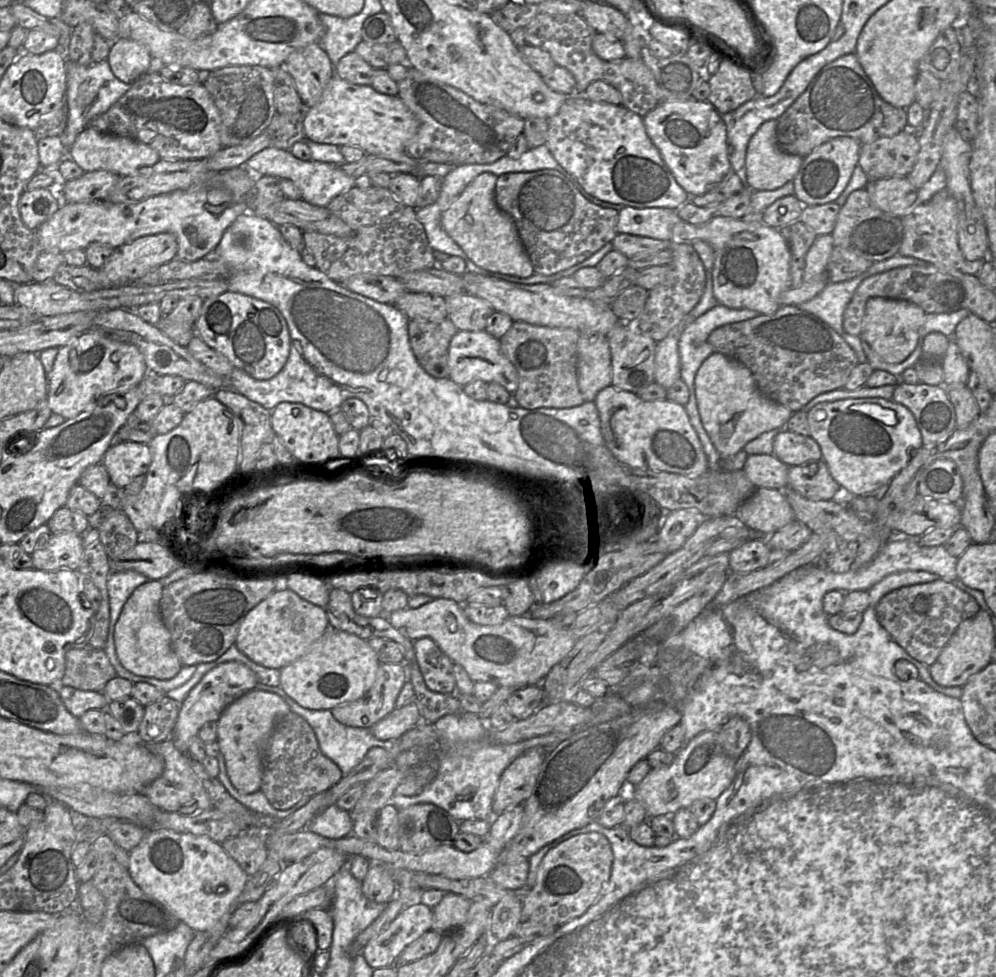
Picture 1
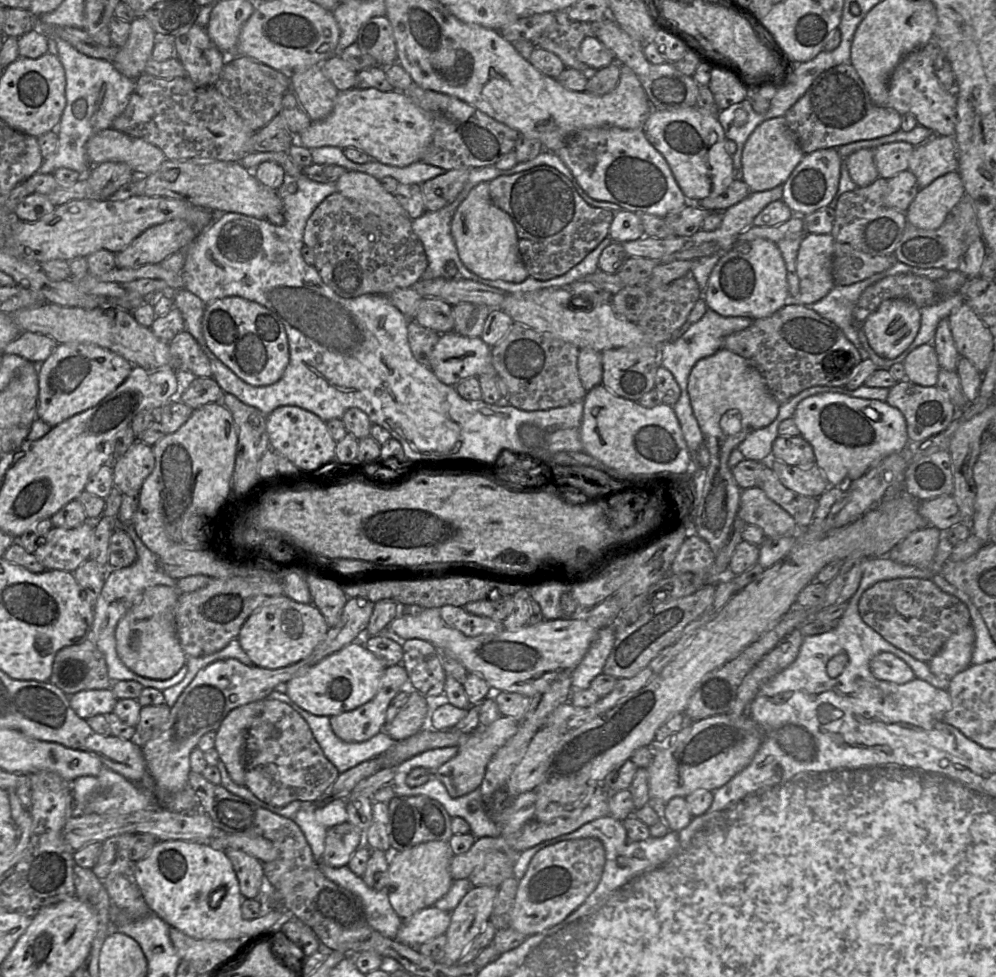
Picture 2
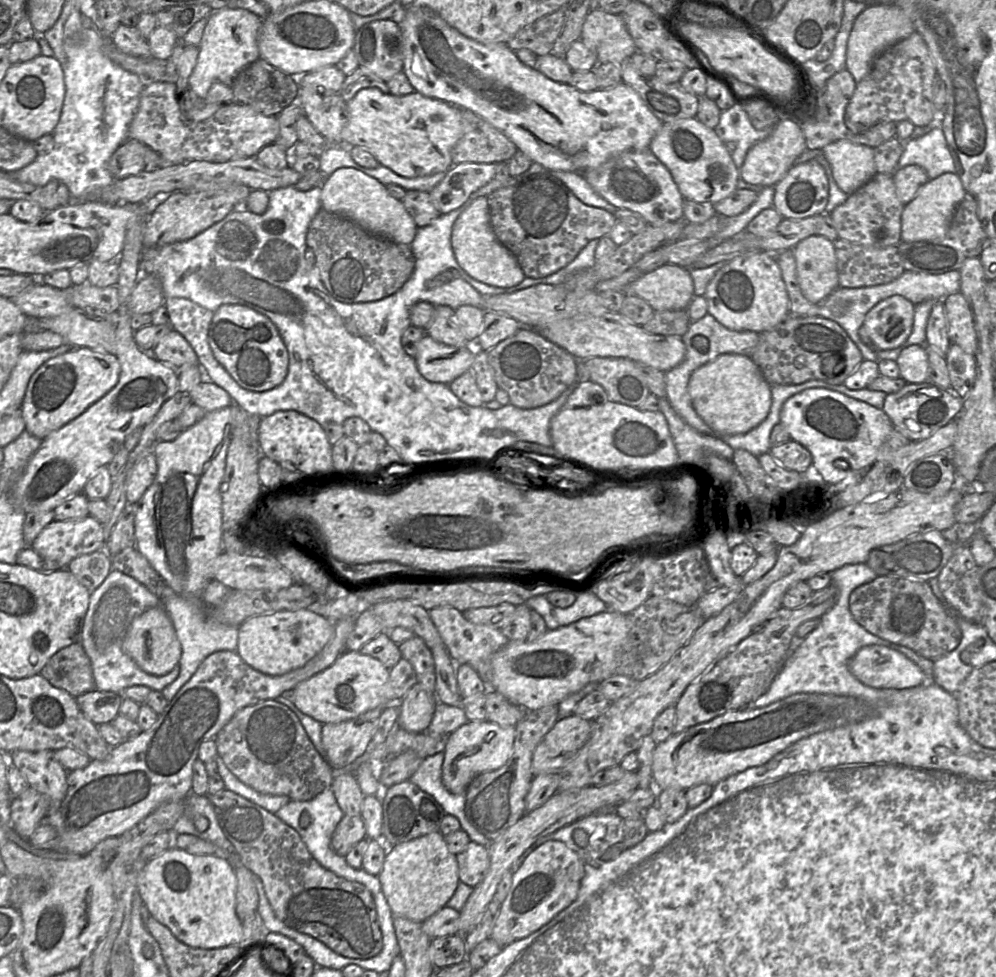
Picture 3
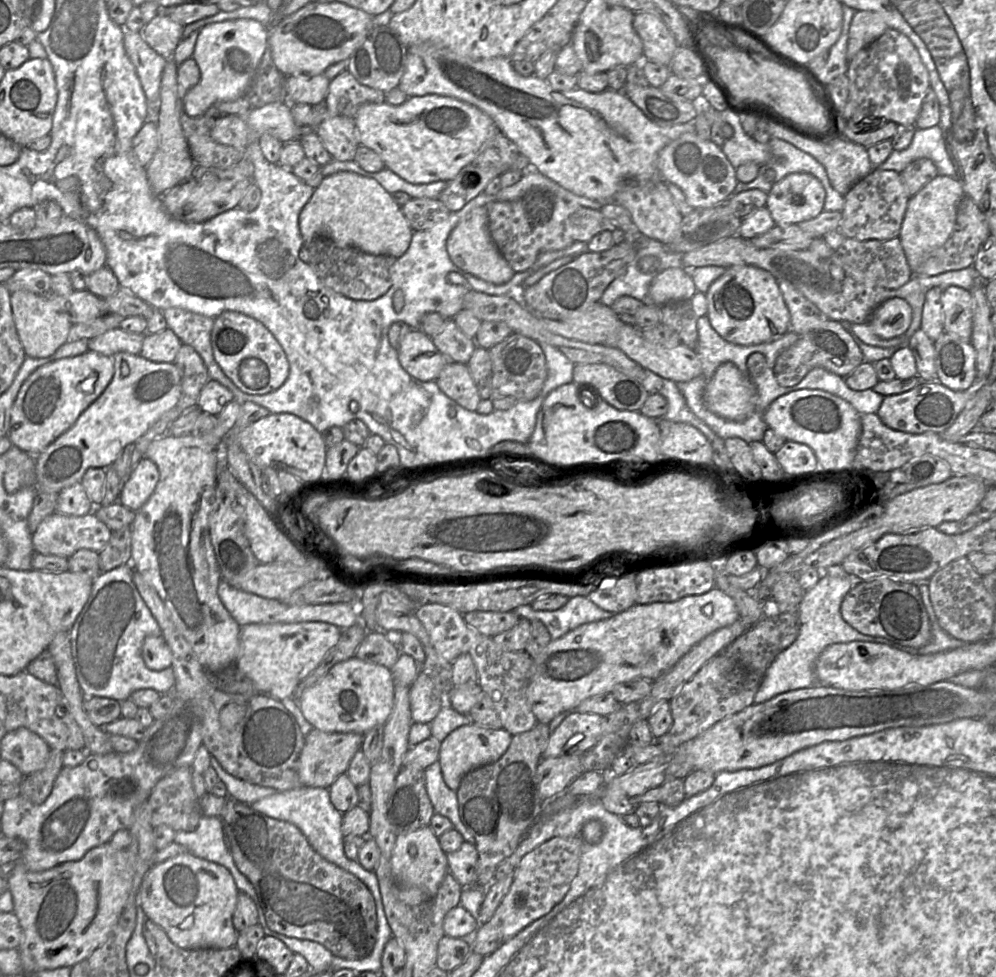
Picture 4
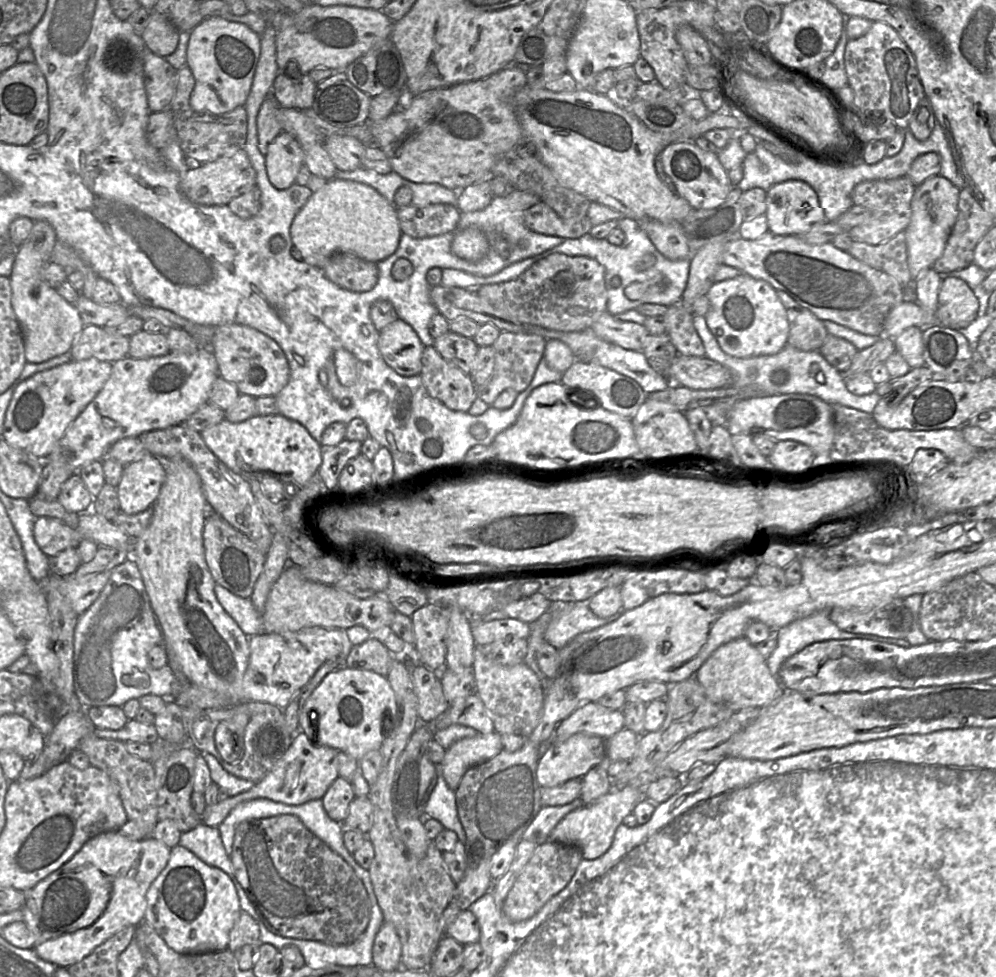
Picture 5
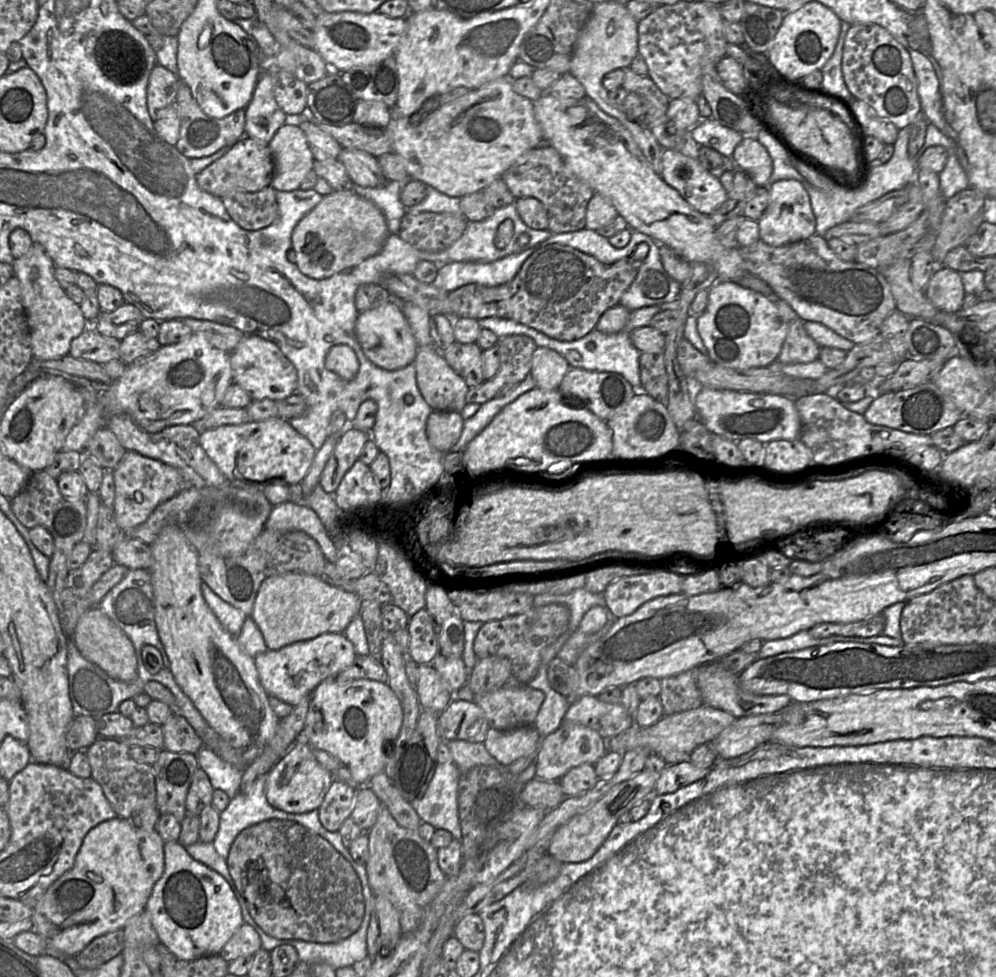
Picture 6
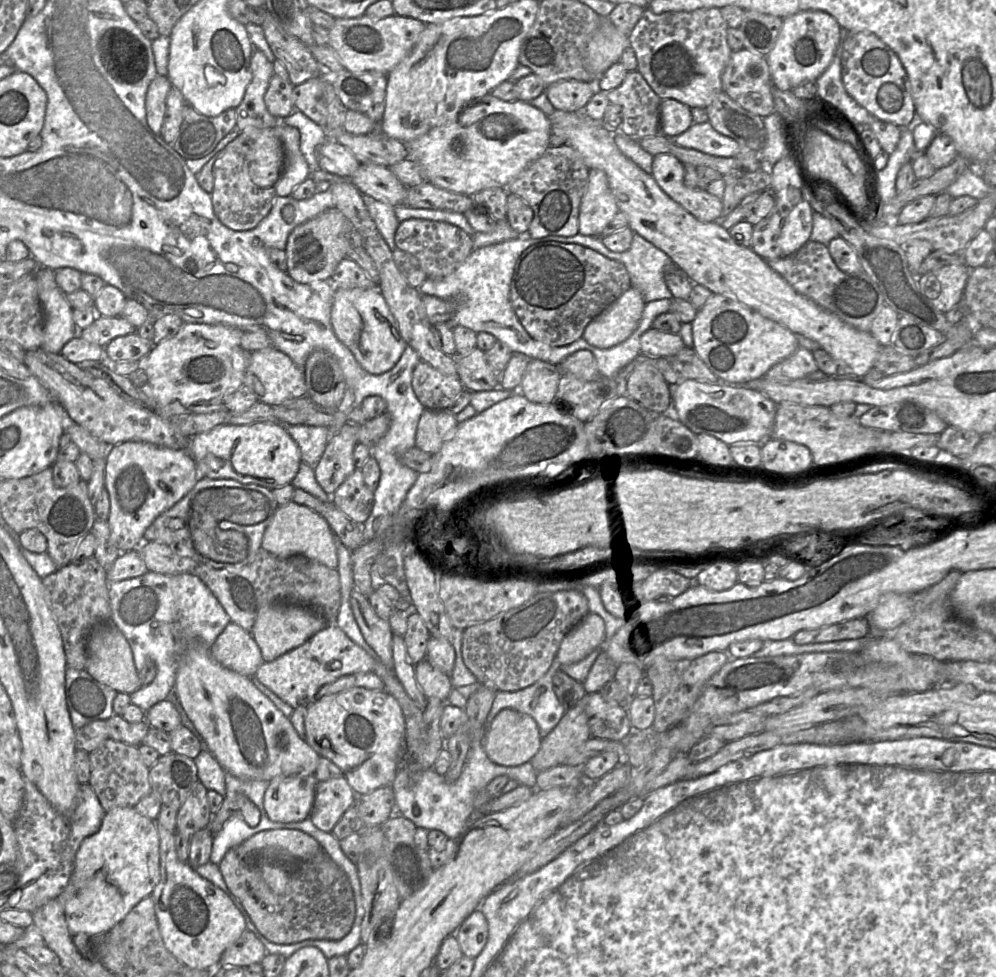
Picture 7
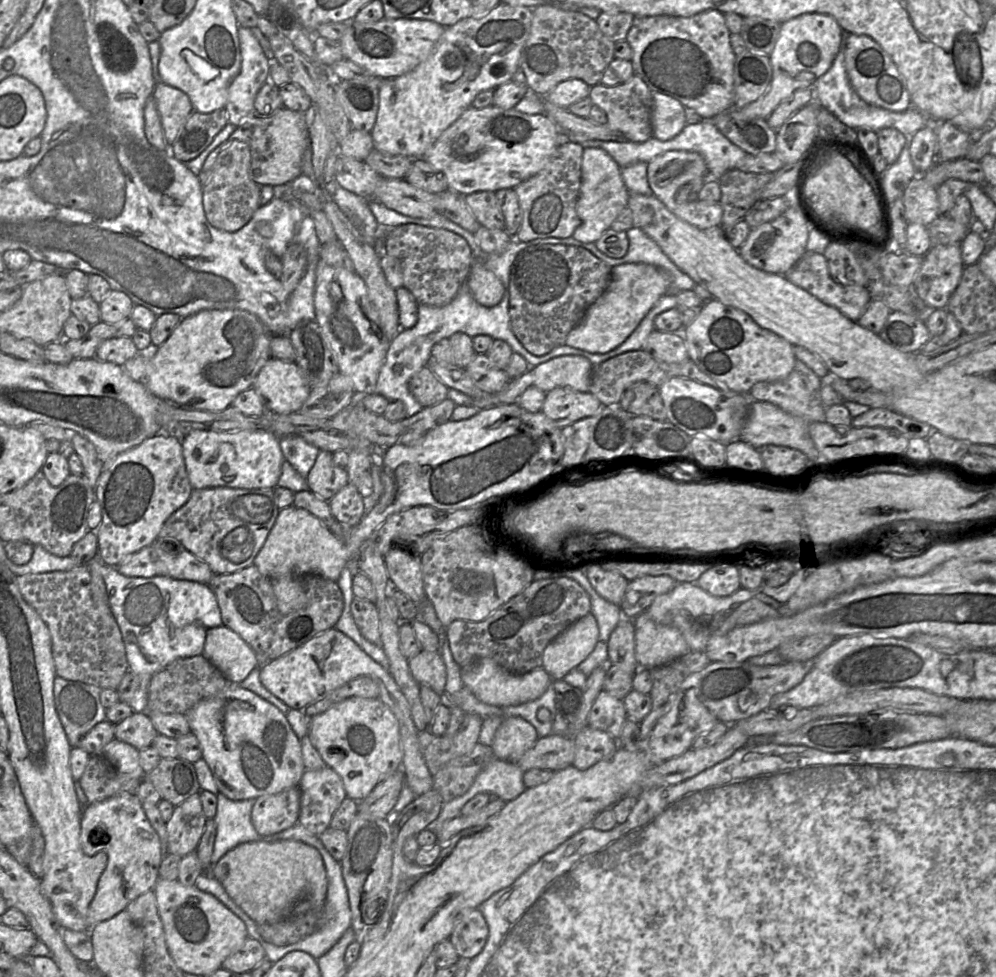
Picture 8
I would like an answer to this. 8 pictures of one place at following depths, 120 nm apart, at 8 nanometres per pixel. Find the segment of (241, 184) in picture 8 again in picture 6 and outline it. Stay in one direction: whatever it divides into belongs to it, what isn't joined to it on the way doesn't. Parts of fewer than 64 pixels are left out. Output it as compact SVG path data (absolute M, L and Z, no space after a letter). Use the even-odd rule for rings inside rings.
M267 186L257 192L235 192L221 198L231 219L242 229L254 231L271 225L278 217L275 190Z

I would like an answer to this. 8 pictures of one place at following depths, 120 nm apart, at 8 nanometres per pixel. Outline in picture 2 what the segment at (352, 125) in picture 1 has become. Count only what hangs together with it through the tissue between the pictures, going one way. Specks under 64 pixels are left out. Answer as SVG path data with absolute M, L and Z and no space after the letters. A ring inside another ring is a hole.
M351 88L346 91L340 91L333 111L323 120L312 122L297 138L299 145L308 149L324 146L339 147L341 149L354 147L363 151L375 161L391 166L405 167L421 161L425 150L432 140L432 135L431 117L414 104L403 92L396 90L382 92L376 88Z

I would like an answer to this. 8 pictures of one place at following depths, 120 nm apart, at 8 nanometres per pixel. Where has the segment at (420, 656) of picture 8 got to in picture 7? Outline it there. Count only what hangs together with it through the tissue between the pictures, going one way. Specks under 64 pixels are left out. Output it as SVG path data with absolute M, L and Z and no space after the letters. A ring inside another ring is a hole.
M427 659L415 665L415 678L417 683L428 698L436 698L446 702L452 690L451 680L448 675L434 667Z

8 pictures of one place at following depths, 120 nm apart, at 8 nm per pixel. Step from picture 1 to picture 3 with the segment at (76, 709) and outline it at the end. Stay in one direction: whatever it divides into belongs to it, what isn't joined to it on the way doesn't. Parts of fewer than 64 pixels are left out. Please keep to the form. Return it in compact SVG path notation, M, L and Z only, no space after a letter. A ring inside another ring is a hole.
M92 690L76 698L81 712L94 724L112 723L119 715L121 694Z

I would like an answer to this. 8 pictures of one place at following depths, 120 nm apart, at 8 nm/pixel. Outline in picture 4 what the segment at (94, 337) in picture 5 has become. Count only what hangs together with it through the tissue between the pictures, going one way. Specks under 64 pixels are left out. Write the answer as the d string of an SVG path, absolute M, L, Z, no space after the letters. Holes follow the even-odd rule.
M116 328L95 338L88 339L88 349L109 357L119 352L139 355L144 337L145 334L126 332Z

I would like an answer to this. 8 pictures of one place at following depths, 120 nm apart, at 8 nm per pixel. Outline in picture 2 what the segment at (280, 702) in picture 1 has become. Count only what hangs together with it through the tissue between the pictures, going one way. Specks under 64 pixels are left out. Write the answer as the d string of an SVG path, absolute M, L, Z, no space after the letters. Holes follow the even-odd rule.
M259 700L233 709L216 732L215 748L219 758L230 778L238 785L245 785L244 747L247 732L263 707L263 700Z

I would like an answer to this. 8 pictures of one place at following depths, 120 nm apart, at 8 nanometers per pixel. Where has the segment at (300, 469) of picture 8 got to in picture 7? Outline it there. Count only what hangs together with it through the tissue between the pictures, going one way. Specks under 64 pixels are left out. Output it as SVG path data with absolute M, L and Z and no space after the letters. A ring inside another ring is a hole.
M302 424L289 425L286 429L300 450L302 462L315 467L329 441L329 428Z

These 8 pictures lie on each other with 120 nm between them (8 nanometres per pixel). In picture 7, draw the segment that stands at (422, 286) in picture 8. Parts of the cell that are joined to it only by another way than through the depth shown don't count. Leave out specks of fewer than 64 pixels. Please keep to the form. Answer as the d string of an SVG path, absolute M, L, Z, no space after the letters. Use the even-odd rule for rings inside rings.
M407 219L399 223L394 236L395 246L414 256L427 279L440 279L454 272L474 250L471 237L452 224L425 219Z

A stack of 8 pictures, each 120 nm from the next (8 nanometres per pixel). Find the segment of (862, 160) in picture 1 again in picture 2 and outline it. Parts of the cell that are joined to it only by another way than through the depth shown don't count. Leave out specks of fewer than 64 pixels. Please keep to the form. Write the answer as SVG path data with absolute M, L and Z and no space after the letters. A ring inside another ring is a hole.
M904 141L882 144L874 149L875 165L880 177L889 179L909 168L914 145Z

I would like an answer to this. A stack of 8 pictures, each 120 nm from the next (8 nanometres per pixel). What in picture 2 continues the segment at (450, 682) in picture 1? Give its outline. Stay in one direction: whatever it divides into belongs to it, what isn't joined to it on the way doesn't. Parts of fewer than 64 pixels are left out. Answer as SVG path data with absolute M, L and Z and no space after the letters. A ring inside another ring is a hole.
M408 639L402 644L404 666L409 687L425 697L436 697L444 692L446 673L436 648L421 639Z

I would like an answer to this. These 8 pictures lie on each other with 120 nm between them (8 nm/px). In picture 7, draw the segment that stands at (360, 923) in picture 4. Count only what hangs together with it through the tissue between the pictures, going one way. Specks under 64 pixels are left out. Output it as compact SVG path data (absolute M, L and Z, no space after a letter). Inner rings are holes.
M232 848L220 862L219 868L227 887L243 904L256 928L270 942L293 944L304 940L340 940L353 926L356 903L352 886L344 870L323 849L311 860L286 866L267 859L248 861L239 857L235 848ZM263 861L269 861L287 871L288 883L284 894L274 893L265 882L260 869L260 863Z

